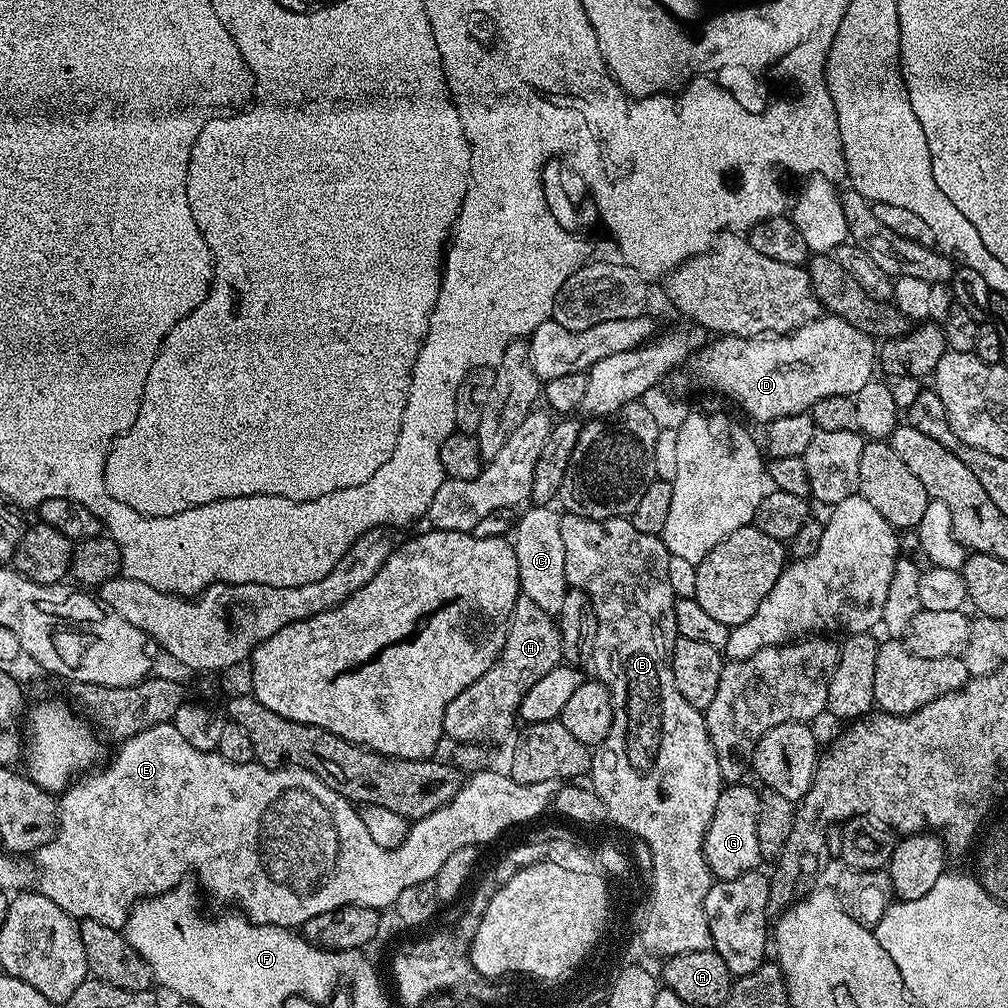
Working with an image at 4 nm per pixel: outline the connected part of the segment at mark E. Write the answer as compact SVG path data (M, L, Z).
M171 722L150 726L150 730L142 730L142 734L134 734L117 748L120 749L117 750L116 757L108 765L105 763L99 770L85 775L83 779L73 783L59 797L60 823L56 829L56 837L50 842L46 842L46 846L42 846L34 854L34 868L38 873L38 890L43 896L50 898L50 902L62 906L62 910L66 910L66 914L70 914L72 919L77 922L81 920L102 922L102 926L110 926L117 930L123 929L124 923L128 921L128 915L132 913L132 908L136 905L137 900L169 892L187 877L184 876L187 872L196 872L197 878L195 877L195 879L199 881L202 888L202 883L204 883L204 888L210 895L217 896L218 899L225 900L228 904L237 904L240 907L237 909L255 924L273 924L279 928L296 930L306 922L310 922L310 918L318 918L318 914L338 910L347 904L357 904L377 910L391 909L395 905L398 894L402 894L402 890L407 890L409 886L418 886L418 882L435 881L438 870L442 870L442 862L446 862L446 858L450 858L450 854L454 854L454 850L476 848L481 846L480 844L488 844L491 840L498 839L507 828L512 828L515 824L528 824L531 820L538 819L544 811L547 813L552 799L556 797L558 787L557 781L554 780L530 782L529 784L514 782L512 775L504 773L503 776L502 773L496 772L497 770L471 773L461 783L458 794L454 794L454 798L449 804L434 810L434 814L415 821L409 827L408 837L406 842L402 842L402 846L383 848L378 846L378 842L374 842L374 838L370 838L366 826L362 826L362 818L357 805L353 804L351 800L347 800L342 794L330 790L330 786L326 786L326 782L322 782L322 778L310 774L310 770L267 768L255 762L251 764L226 762L226 758L222 758L217 751L194 750L194 746L190 746L190 742L186 742L186 738L182 738L182 734L178 734L178 730Z

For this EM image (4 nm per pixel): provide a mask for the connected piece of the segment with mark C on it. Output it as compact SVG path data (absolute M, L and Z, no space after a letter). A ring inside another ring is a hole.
M552 506L525 507L515 521L511 541L518 558L522 595L530 598L534 606L542 606L542 610L550 614L559 614L562 610L562 598L566 598L569 586L566 578L566 546L562 546L561 513L554 509Z

